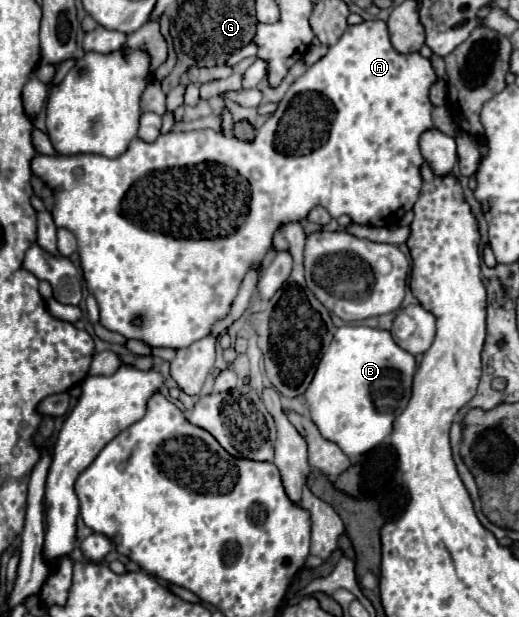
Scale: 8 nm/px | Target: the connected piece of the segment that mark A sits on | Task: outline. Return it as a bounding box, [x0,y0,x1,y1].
[32,20,436,350]

